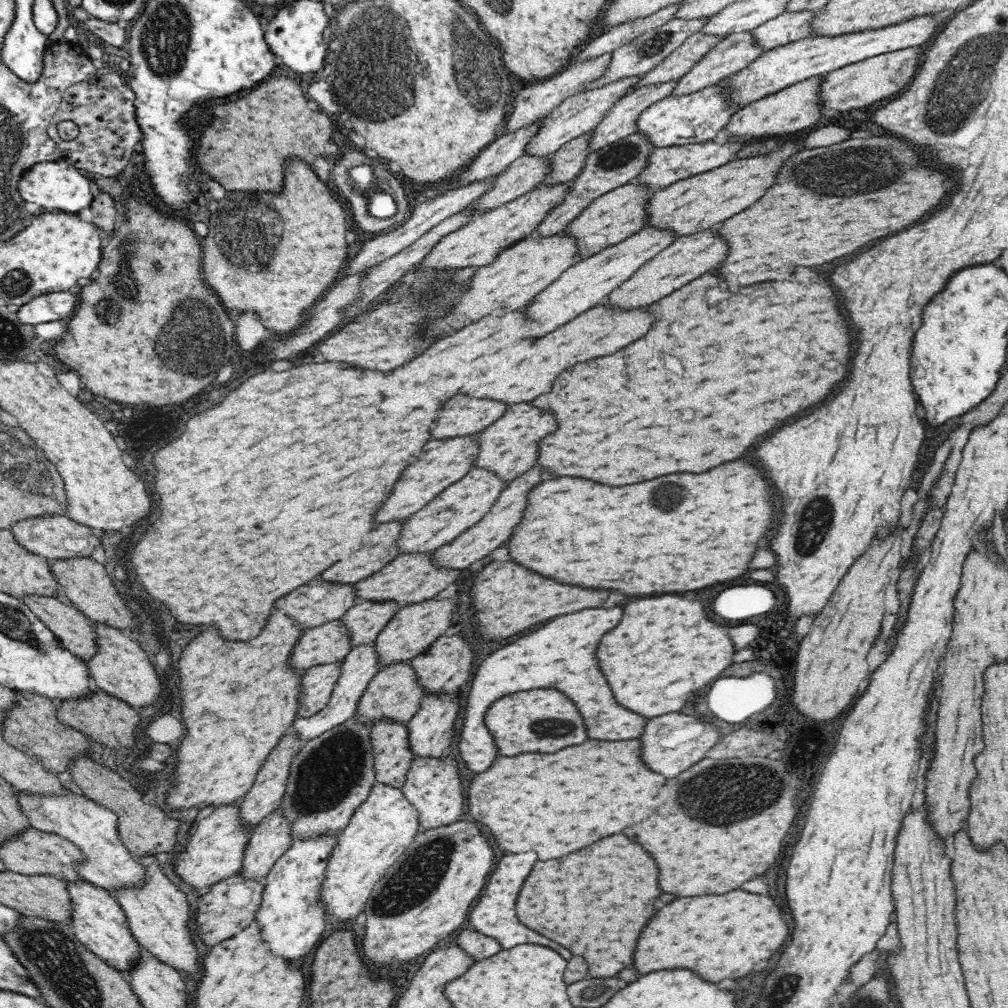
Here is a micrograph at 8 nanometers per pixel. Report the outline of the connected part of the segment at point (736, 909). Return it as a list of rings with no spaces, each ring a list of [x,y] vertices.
[[[734,890],[722,896],[678,898],[658,910],[640,934],[634,968],[638,974],[688,968],[708,982],[740,978],[752,972],[758,962],[772,958],[788,934],[790,930],[782,910],[766,896]]]

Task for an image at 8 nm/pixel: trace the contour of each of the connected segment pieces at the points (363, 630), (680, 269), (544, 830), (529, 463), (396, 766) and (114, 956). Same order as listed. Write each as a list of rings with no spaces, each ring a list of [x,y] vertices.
[[[359,601],[349,608],[341,618],[347,628],[351,648],[360,644],[368,644],[376,640],[380,631],[392,620],[400,608],[397,602]]]
[[[712,230],[692,234],[692,236],[678,237],[670,246],[644,263],[642,268],[638,272],[634,272],[626,282],[612,290],[602,303],[617,306],[622,310],[634,310],[638,306],[648,306],[648,304],[672,294],[674,290],[688,284],[690,280],[706,274],[714,266],[718,266],[718,262],[724,260],[726,252],[728,252],[728,246],[724,244],[722,238],[718,238],[718,242],[716,242],[716,234]]]
[[[586,740],[576,748],[564,748],[556,754],[520,754],[512,758],[496,758],[486,772],[472,778],[468,786],[468,812],[488,830],[496,848],[502,852],[520,854],[520,850],[532,850],[538,854],[538,860],[552,860],[576,852],[604,836],[620,834],[626,826],[648,818],[658,806],[654,804],[654,798],[664,784],[664,778],[656,776],[656,772],[642,764],[638,740]]]
[[[528,404],[510,405],[502,418],[498,418],[496,422],[492,423],[492,426],[487,426],[486,430],[480,432],[480,436],[477,438],[479,451],[473,467],[489,470],[508,484],[536,464],[538,440],[540,440],[540,436],[546,436],[552,430],[556,430],[556,418],[552,414],[542,412]]]
[[[382,718],[376,720],[370,729],[376,782],[402,788],[411,763],[416,759],[410,751],[407,722],[402,724]]]
[[[85,879],[82,882],[65,882],[72,903],[69,925],[75,932],[77,939],[88,950],[106,961],[108,965],[112,965],[126,975],[141,957],[144,949],[133,937],[122,907],[108,891],[87,882]]]

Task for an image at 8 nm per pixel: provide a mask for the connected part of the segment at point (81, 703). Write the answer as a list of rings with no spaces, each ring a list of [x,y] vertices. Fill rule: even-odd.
[[[102,690],[92,691],[89,697],[83,699],[58,700],[55,707],[60,722],[90,736],[104,747],[110,747],[114,750],[135,747],[134,734],[136,734],[136,728],[140,724],[140,715],[138,709],[120,700],[120,698],[109,695]]]

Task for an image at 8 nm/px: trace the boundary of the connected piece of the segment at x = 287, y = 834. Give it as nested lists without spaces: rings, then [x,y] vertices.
[[[276,810],[253,828],[238,873],[248,880],[264,882],[263,878],[292,843],[290,825]]]

